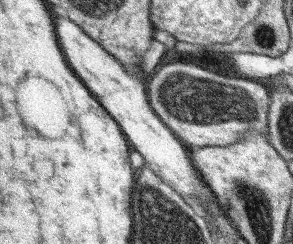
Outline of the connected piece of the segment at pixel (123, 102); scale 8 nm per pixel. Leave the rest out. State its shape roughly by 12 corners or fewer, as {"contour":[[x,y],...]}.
{"contour":[[64,17],[66,60],[130,146],[188,204],[210,212],[184,146],[145,83]]}

